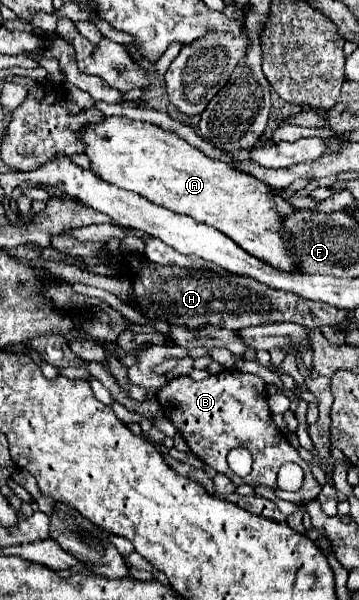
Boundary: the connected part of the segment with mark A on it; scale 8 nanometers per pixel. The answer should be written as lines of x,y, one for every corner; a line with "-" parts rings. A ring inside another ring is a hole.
104,117
96,125
88,125
80,131
80,141
86,147
86,157
90,159
90,169
94,175
110,185
134,191
156,205
162,205
174,213
190,215
198,223
206,223
228,235
250,255
266,261
268,265
284,271
296,271
296,263
290,257
290,249
282,243
282,217
274,209
274,197
268,193
268,185
256,177
236,171
230,165
206,157
200,149
186,143
172,131
164,131
154,123
130,121
128,117

